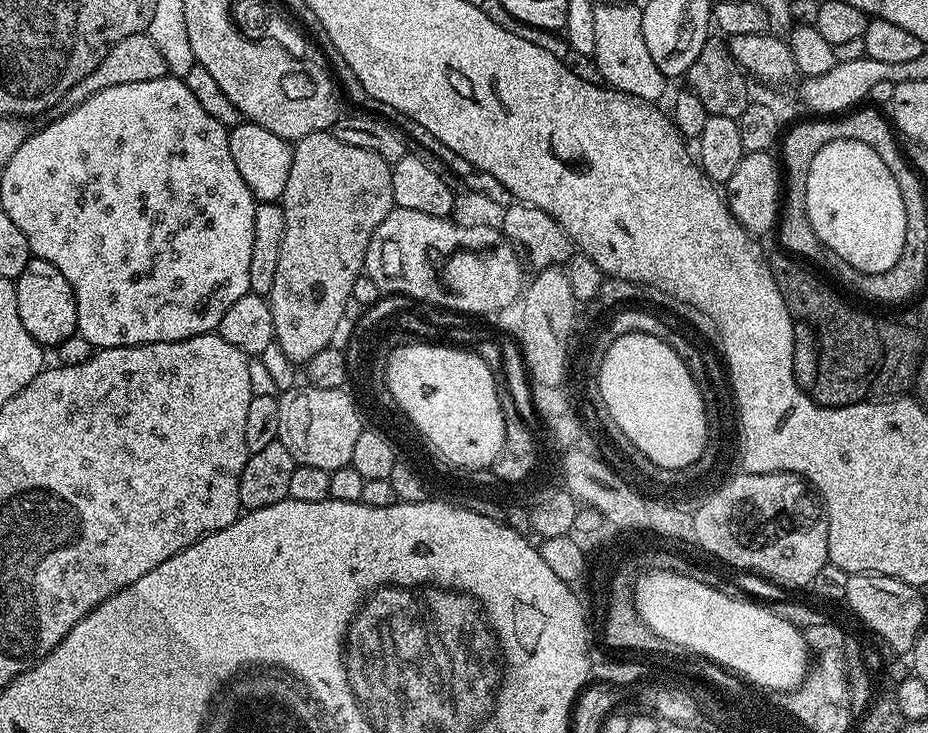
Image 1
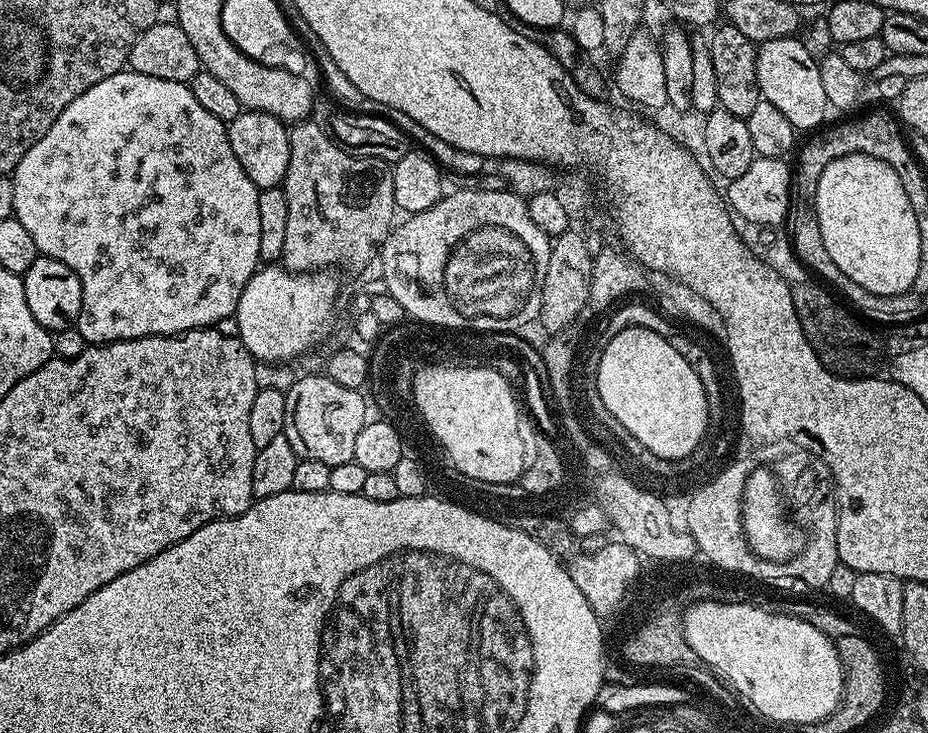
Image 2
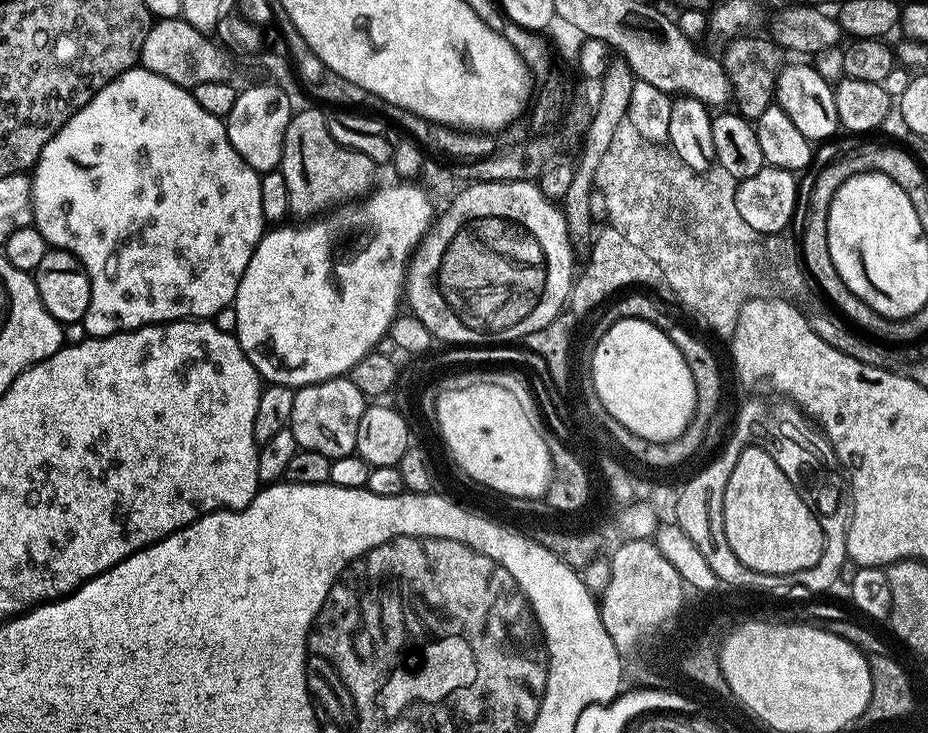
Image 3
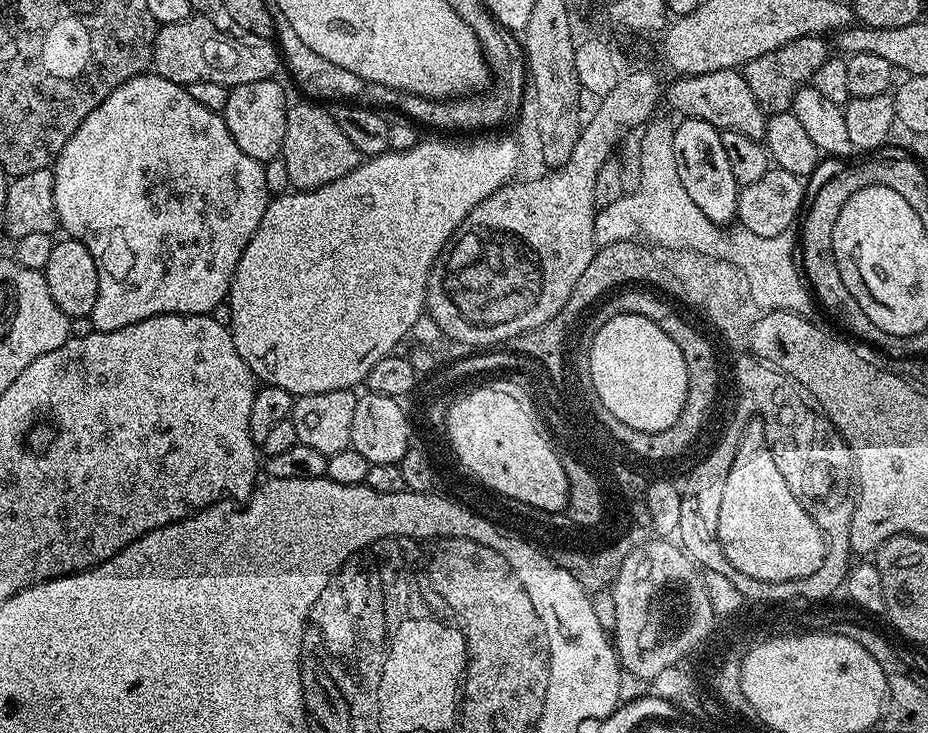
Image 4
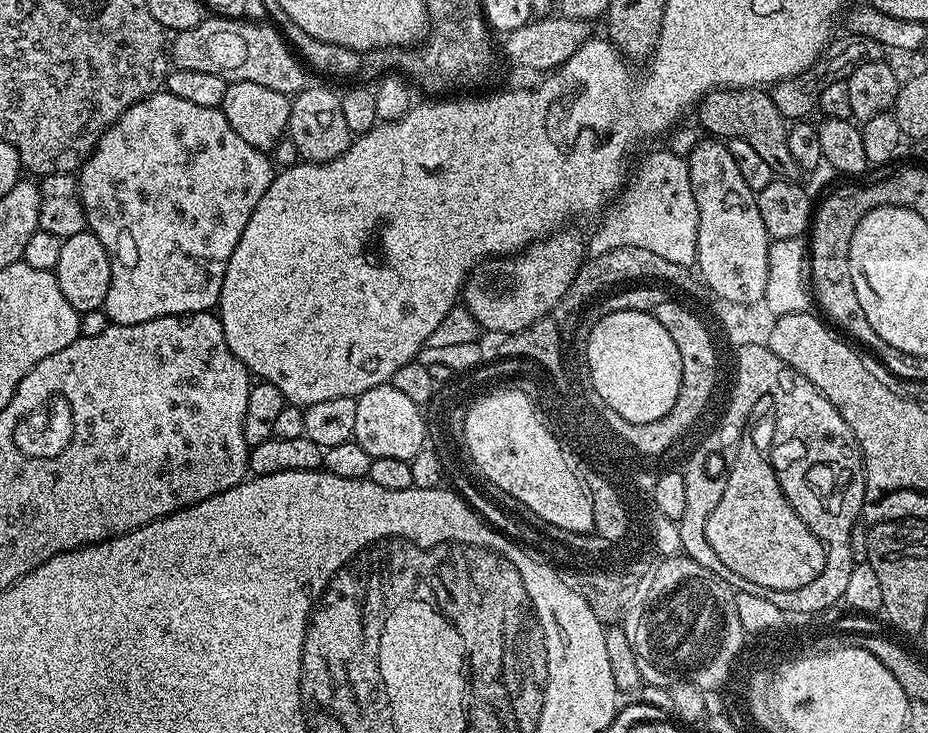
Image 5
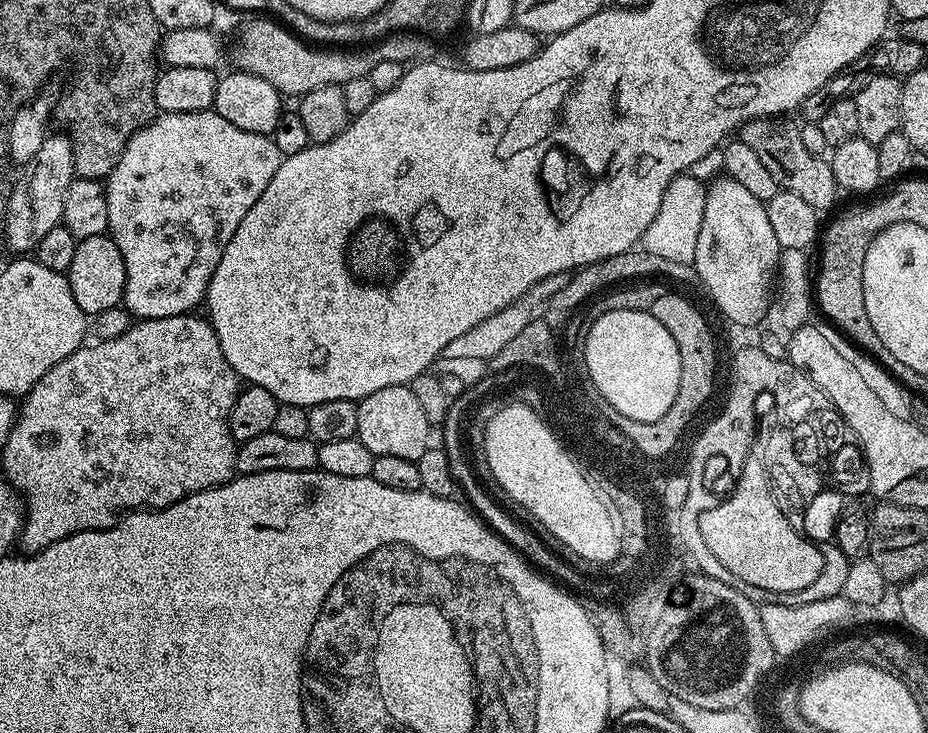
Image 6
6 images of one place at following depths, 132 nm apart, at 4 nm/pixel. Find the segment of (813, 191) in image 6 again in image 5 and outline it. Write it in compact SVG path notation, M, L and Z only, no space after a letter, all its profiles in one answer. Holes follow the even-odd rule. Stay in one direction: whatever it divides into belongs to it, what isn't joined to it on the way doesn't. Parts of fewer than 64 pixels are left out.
M737 88L735 90L717 90L705 96L699 105L700 124L707 135L721 141L741 140L748 143L766 162L770 162L773 173L785 180L795 181L802 169L790 155L788 145L789 121L774 106L771 95L758 88Z

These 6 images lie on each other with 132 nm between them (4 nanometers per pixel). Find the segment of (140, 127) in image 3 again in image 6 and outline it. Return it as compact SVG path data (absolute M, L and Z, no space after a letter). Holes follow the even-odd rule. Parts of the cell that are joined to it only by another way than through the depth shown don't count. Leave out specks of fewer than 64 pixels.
M215 110L195 112L194 114L174 114L165 112L157 115L156 119L147 128L140 128L129 138L114 170L106 178L104 193L106 194L106 214L108 215L107 235L111 236L118 250L122 250L122 258L126 262L126 286L124 287L123 307L133 312L133 317L142 320L154 318L170 318L183 316L201 307L202 301L208 295L210 278L214 278L214 270L218 270L218 262L222 262L222 254L234 238L234 230L242 226L242 218L246 218L250 206L262 198L262 190L266 190L270 178L274 178L282 157L278 146L271 136L250 134L250 130L238 130L231 122L226 122Z

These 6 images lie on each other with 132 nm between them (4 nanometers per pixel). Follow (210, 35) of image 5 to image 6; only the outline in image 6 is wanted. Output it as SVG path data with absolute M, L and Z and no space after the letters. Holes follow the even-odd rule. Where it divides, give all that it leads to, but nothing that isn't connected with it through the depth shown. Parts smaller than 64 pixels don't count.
M267 19L256 20L245 26L244 33L232 52L232 60L239 71L266 78L266 82L270 82L270 86L274 86L281 97L299 98L310 90L318 90L318 86L327 84L342 86L354 78L368 77L370 70L378 66L370 46L360 46L355 50L321 50L293 34L275 19Z

